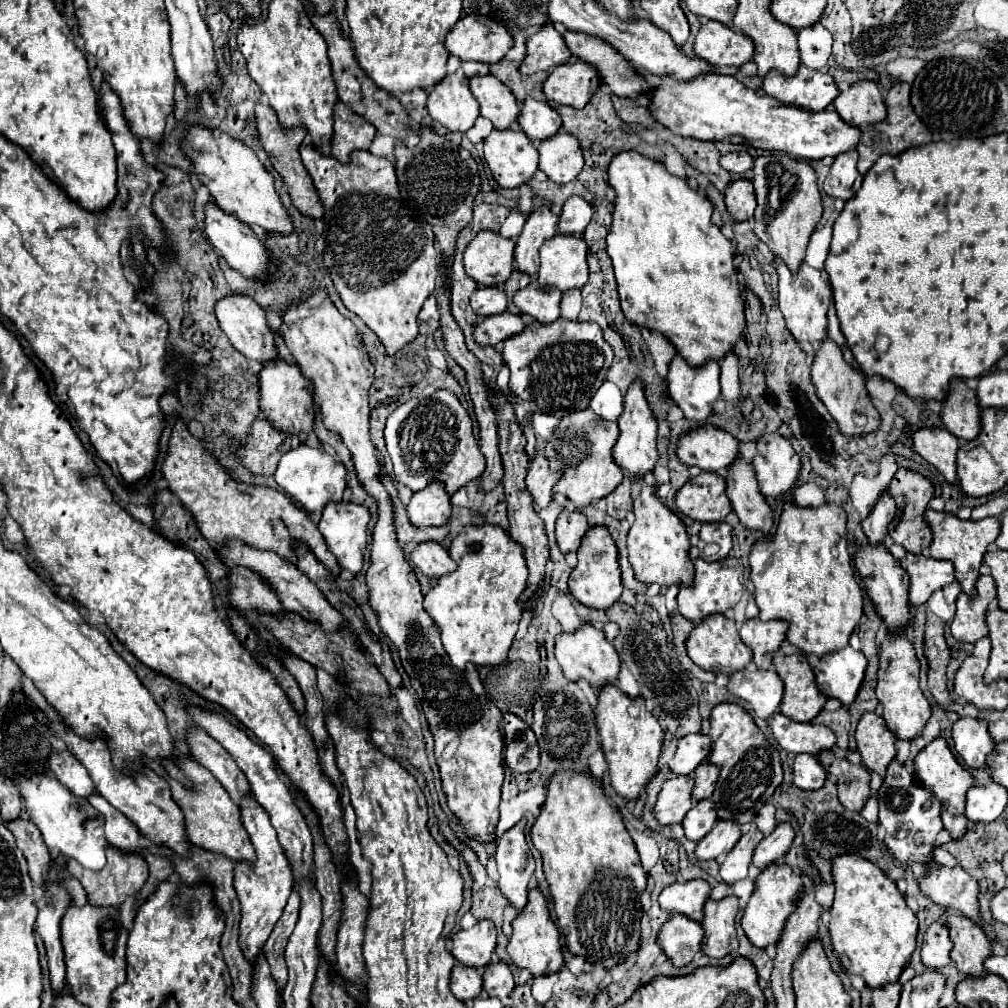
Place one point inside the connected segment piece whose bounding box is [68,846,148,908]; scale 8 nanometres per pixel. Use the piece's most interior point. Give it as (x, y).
(124, 875)

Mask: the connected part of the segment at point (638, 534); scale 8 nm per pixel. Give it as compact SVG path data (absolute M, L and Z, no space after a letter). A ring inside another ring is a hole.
M634 482L632 502L634 502L632 512L636 520L628 532L628 562L634 568L634 578L646 586L658 584L660 588L682 586L682 584L692 586L694 566L688 556L690 542L682 520L658 500L654 484Z

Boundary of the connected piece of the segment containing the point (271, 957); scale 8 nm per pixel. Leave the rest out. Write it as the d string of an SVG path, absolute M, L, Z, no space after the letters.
M292 890L288 904L284 908L284 914L280 916L280 920L276 922L266 946L264 946L264 956L270 964L272 976L278 982L280 992L286 986L286 978L288 978L288 968L286 968L286 960L284 960L284 950L286 950L286 942L290 938L290 934L294 932L294 926L298 922L298 914L300 914L300 896L296 890Z

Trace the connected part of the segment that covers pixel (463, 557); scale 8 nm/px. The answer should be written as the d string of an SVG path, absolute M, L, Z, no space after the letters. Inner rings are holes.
M484 524L480 528L466 526L452 542L450 556L458 564L458 568L454 574L446 574L446 578L440 578L436 582L436 586L424 598L424 608L434 624L440 628L442 644L456 668L464 670L468 662L472 662L474 666L498 666L506 660L518 632L518 622L522 618L522 604L518 602L518 598L520 592L526 588L528 578L522 548L518 548L518 544L512 542L508 532L500 526Z

